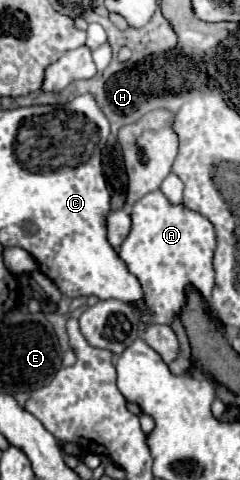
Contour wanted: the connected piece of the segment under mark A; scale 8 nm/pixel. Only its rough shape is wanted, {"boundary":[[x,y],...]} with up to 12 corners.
{"boundary":[[161,190],[131,208],[119,258],[143,324],[173,324],[209,300],[213,224]]}

